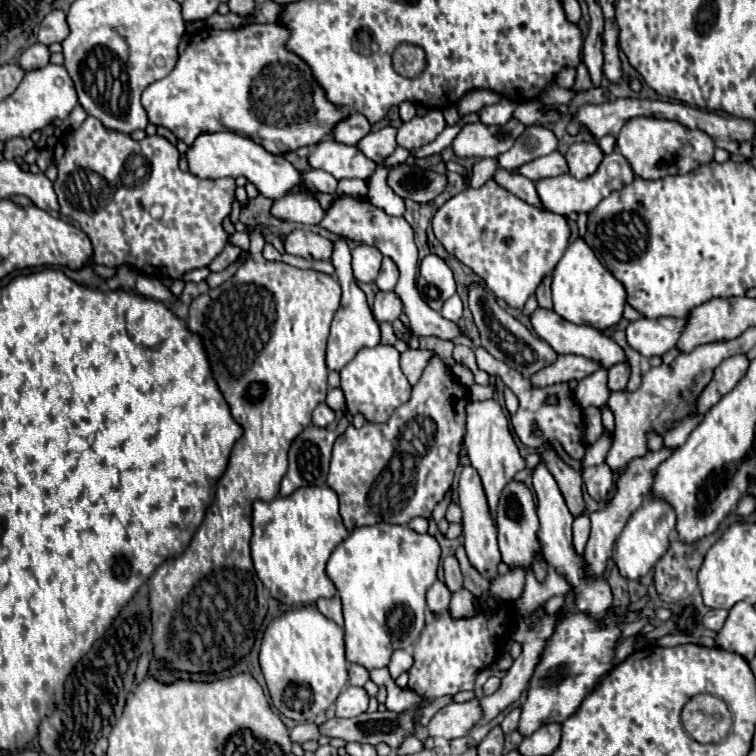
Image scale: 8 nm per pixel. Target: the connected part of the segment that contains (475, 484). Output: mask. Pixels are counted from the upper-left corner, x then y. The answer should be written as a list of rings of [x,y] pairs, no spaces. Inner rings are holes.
[[[464,466],[460,478],[458,478],[458,496],[460,496],[460,508],[462,508],[462,526],[464,526],[464,548],[468,554],[470,564],[486,578],[494,578],[498,574],[498,564],[500,564],[500,550],[498,550],[498,542],[496,542],[496,528],[492,524],[490,518],[490,510],[488,510],[488,502],[480,484],[480,476],[476,472],[476,468],[472,466]]]

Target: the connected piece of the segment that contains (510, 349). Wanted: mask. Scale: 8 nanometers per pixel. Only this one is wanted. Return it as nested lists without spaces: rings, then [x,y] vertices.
[[[470,286],[470,310],[474,316],[474,322],[480,330],[480,344],[498,360],[506,362],[510,368],[518,370],[522,376],[532,376],[532,372],[540,372],[540,368],[546,368],[556,360],[556,352],[538,336],[534,336],[524,324],[520,324],[514,316],[510,316],[506,310],[498,306],[494,296],[490,292],[484,292],[480,286]]]

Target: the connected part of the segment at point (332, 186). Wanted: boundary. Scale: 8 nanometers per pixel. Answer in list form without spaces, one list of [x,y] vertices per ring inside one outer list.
[[[324,170],[302,172],[302,176],[304,176],[304,180],[306,180],[308,184],[312,184],[312,186],[314,186],[316,190],[320,190],[320,192],[330,192],[330,194],[336,192],[336,184],[338,184],[338,180],[336,180],[332,174],[324,172]]]

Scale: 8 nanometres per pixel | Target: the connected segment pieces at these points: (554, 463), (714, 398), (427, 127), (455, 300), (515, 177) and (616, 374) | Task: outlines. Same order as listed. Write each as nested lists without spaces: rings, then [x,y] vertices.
[[[546,450],[544,456],[542,456],[542,460],[548,466],[548,470],[552,472],[552,476],[556,478],[570,514],[574,518],[586,514],[586,502],[584,502],[584,496],[582,496],[582,478],[580,478],[580,472],[574,470],[574,468],[570,468],[570,466],[566,466],[554,454],[554,450]]]
[[[740,354],[740,356],[730,356],[728,360],[724,360],[716,370],[714,370],[714,378],[712,382],[706,386],[706,390],[702,392],[700,400],[698,400],[698,412],[704,414],[708,412],[714,404],[718,404],[718,400],[732,392],[732,388],[744,378],[744,372],[748,370],[750,360]]]
[[[430,110],[426,116],[414,116],[410,122],[404,122],[398,128],[398,146],[402,148],[418,148],[430,144],[442,130],[446,128],[446,120],[440,110]]]
[[[454,294],[452,298],[448,298],[444,302],[444,308],[442,308],[442,316],[446,320],[452,320],[452,322],[458,322],[462,318],[462,300],[458,294]]]
[[[498,168],[496,174],[494,174],[494,180],[504,186],[508,192],[512,192],[514,196],[522,198],[524,202],[536,206],[536,208],[544,208],[540,204],[540,196],[536,196],[536,186],[532,180],[520,176],[520,174],[514,174],[510,170],[504,170],[504,168]]]
[[[628,362],[614,364],[608,370],[608,388],[610,390],[624,390],[626,384],[628,384],[628,378],[630,378],[630,366],[628,366]]]

